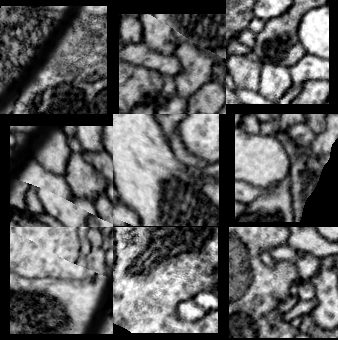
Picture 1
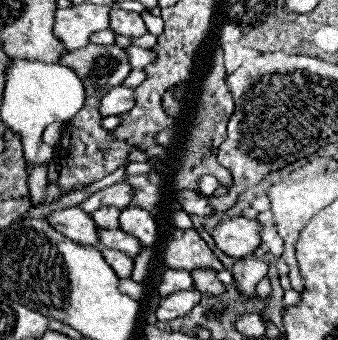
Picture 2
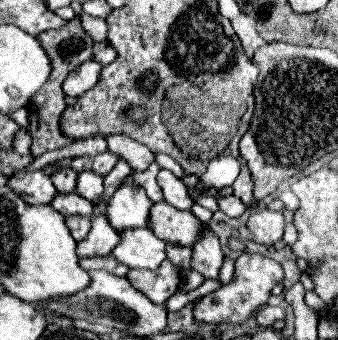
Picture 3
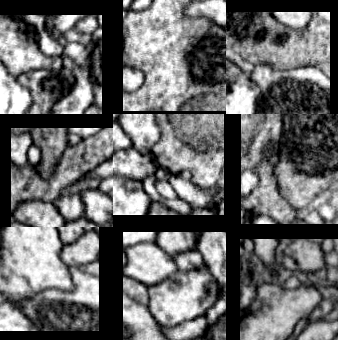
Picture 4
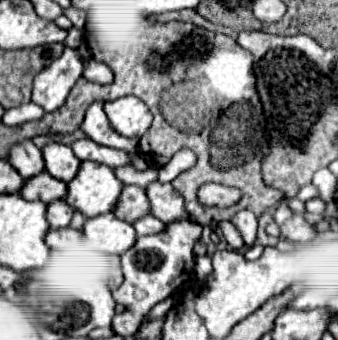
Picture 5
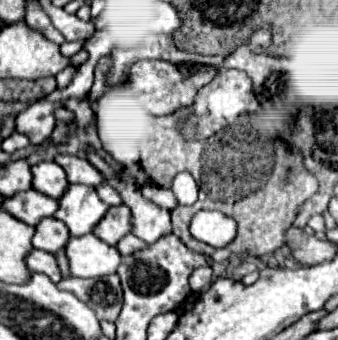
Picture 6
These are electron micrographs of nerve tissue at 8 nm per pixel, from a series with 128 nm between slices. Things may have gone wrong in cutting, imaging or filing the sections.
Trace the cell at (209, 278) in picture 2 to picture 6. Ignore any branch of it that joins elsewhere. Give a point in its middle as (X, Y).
(151, 222)

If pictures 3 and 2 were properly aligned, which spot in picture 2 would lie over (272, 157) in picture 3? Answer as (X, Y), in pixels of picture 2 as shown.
(258, 166)

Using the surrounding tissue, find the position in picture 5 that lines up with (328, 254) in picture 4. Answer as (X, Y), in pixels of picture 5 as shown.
(300, 223)

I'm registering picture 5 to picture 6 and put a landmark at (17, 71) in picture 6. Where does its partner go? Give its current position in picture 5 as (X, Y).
(20, 42)

